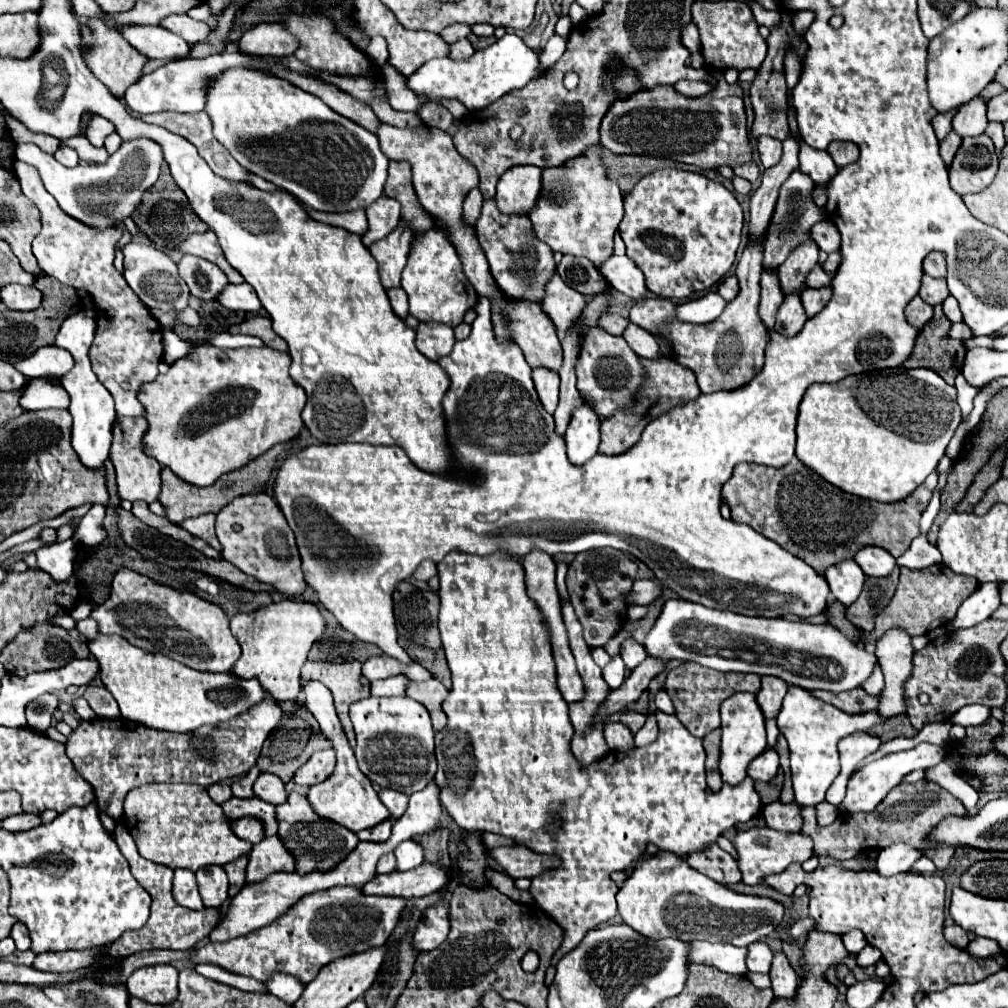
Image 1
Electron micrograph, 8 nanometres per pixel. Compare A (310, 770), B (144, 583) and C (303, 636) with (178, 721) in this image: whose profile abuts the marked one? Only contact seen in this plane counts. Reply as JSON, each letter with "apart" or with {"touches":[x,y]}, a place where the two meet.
{"A":"apart","B":{"touches":[161,654]},"C":{"touches":[248,679]}}

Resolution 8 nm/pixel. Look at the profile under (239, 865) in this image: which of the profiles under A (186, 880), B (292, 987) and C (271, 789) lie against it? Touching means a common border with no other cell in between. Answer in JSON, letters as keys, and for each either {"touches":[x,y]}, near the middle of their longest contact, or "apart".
{"A":"apart","B":"apart","C":"apart"}

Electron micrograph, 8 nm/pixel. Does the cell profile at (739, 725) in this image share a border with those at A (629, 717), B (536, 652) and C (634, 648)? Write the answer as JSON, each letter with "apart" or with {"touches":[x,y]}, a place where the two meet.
{"A":"apart","B":{"touches":[735,785]},"C":"apart"}

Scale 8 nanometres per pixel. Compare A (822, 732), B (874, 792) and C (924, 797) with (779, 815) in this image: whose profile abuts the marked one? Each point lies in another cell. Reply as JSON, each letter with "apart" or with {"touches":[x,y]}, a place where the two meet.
{"A":{"touches":[797,803]},"B":"apart","C":{"touches":[802,819]}}

